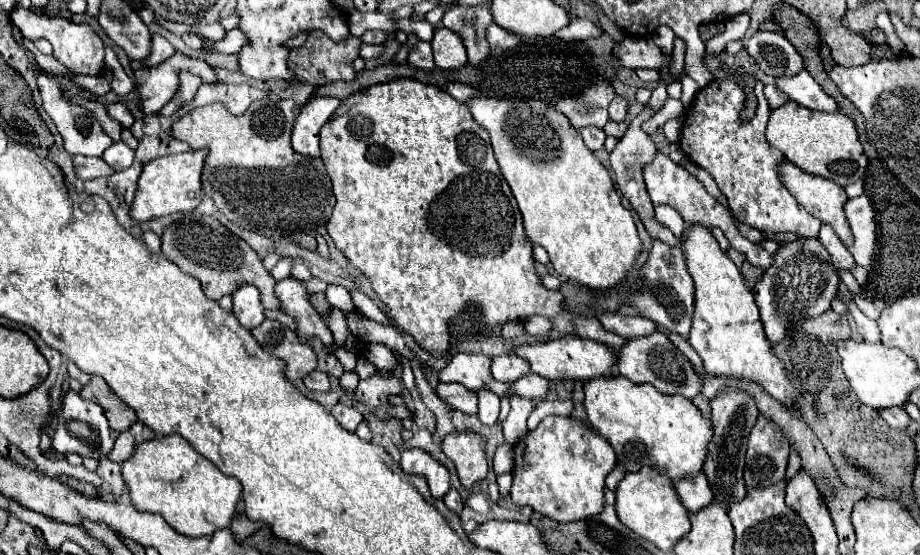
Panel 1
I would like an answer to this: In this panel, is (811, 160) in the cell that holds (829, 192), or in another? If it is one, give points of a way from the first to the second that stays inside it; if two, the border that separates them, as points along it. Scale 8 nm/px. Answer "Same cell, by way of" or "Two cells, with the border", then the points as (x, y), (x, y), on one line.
Two cells, with the border (784, 159), (801, 168), (803, 172), (808, 172), (827, 180), (833, 180), (835, 184), (844, 187)

